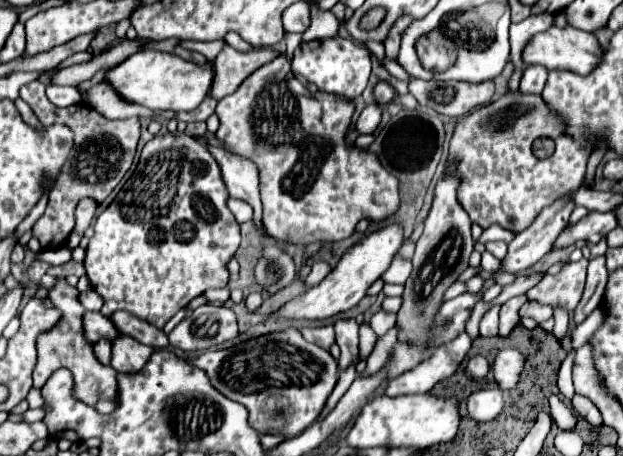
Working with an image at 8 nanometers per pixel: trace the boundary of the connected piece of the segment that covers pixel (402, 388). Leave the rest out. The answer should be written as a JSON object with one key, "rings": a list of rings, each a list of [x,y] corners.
{"rings":[[[460,332],[448,346],[440,346],[432,358],[424,360],[414,370],[402,374],[400,378],[394,378],[388,382],[386,394],[388,396],[404,396],[404,394],[424,394],[428,392],[436,382],[450,378],[456,372],[456,366],[466,358],[468,350],[472,346],[472,338],[468,332]]]}

